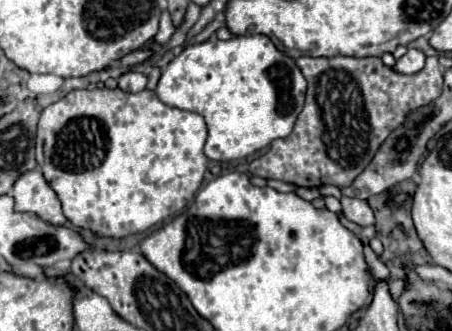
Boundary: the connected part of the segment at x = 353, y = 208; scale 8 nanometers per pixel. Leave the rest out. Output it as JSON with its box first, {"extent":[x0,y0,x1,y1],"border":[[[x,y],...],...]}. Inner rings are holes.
{"extent":[341,197,375,225],"border":[[[341,197],[341,205],[343,205],[343,215],[357,223],[357,225],[373,225],[375,217],[371,207],[367,205],[367,201],[363,199],[351,199],[351,197]]]}

